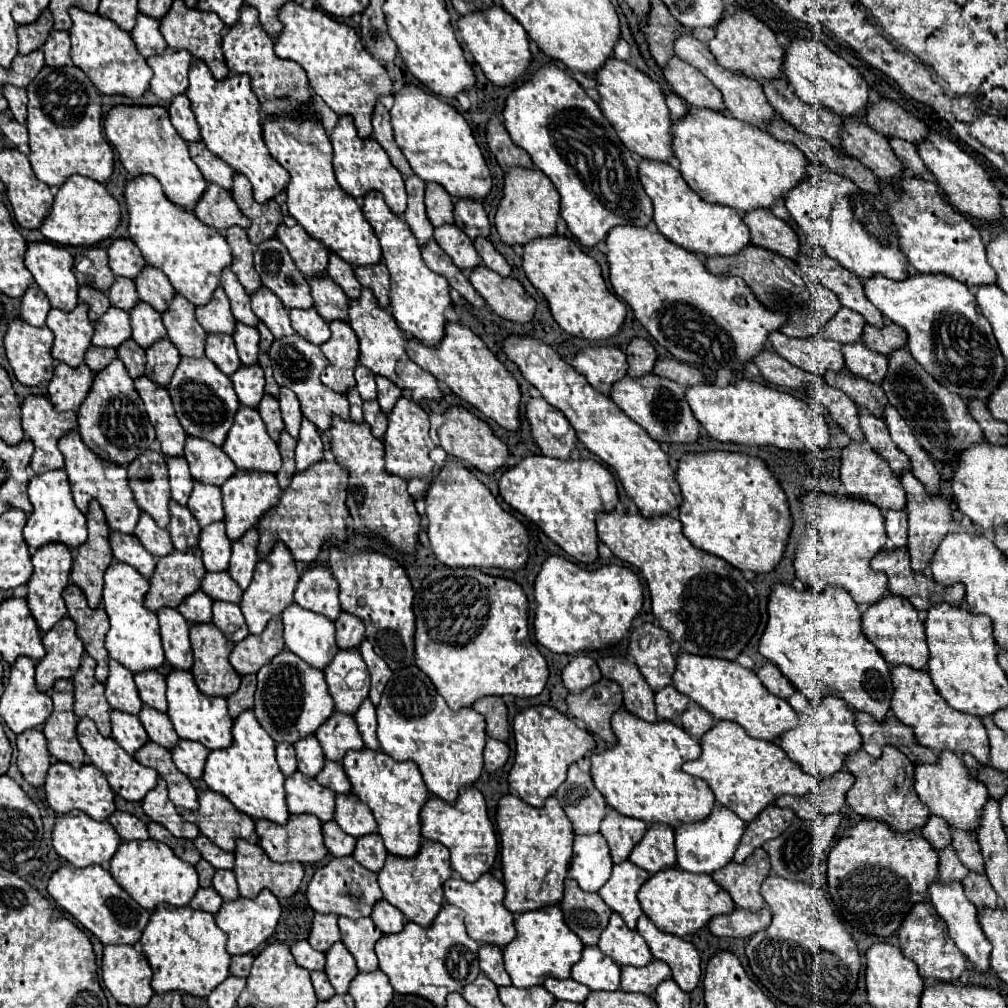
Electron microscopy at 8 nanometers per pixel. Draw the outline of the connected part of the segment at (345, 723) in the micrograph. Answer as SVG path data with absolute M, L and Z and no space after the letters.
M338 711L316 731L316 739L320 747L324 749L324 757L336 763L344 759L346 751L364 749L354 717L338 713Z

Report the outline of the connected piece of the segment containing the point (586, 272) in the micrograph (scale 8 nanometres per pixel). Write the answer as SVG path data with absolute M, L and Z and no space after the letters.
M560 235L530 241L524 245L522 269L528 281L546 297L552 317L566 333L588 341L604 341L620 331L626 305L608 291L598 263L588 257L576 241Z

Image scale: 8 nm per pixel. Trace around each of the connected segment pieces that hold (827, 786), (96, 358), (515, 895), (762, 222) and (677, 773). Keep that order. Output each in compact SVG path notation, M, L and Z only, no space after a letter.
M838 771L830 779L818 783L818 789L806 797L784 795L776 801L778 807L792 809L800 819L810 821L814 817L824 817L832 813L840 813L846 805L846 791L852 787L854 777L848 771Z
M90 347L86 351L86 365L90 367L92 373L100 373L106 365L110 365L110 361L114 361L116 349L104 349L104 347Z
M506 795L498 803L496 825L502 847L500 855L506 885L506 909L512 913L526 913L546 905L558 905L564 897L564 879L572 857L574 831L556 797L548 797L546 805L536 809L516 795Z
M752 211L744 215L744 223L750 227L752 243L764 249L770 249L792 261L798 259L798 235L790 225L776 219L772 211Z
M624 709L614 713L612 729L618 743L612 749L590 757L594 783L608 807L624 817L646 823L664 823L674 829L684 823L704 821L710 815L714 809L714 793L706 781L682 771L686 761L700 757L700 743L696 739L674 723L658 721L652 725Z

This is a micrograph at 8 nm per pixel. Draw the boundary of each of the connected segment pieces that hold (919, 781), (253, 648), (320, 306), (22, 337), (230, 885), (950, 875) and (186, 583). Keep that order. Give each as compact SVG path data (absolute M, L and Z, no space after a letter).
M944 751L940 755L938 765L916 765L916 785L914 785L920 801L928 805L930 813L942 817L950 827L962 831L976 831L982 821L982 805L988 801L988 791L982 783L968 777L968 769L960 761L960 757L952 751Z
M274 617L262 635L248 635L244 641L236 643L230 653L230 663L238 675L258 673L262 665L268 665L276 653L284 649L282 639L282 619Z
M326 275L326 277L310 277L312 297L314 297L314 309L326 323L340 319L348 321L348 303L350 299L346 293Z
M14 319L10 325L8 325L8 333L4 337L4 345L6 345L6 357L10 361L10 367L14 369L14 377L22 383L22 385L28 385L28 387L36 387L40 383L46 383L50 381L52 373L54 373L54 367L56 367L56 361L54 357L50 355L52 351L52 333L48 327L32 327L28 325L26 321L22 319Z
M216 871L214 875L214 889L226 899L238 899L240 893L238 893L238 883L236 883L236 877L232 871Z
M946 847L946 849L938 851L938 855L940 855L938 879L940 881L946 881L946 883L950 883L950 881L958 881L958 883L964 881L964 877L968 875L968 869L958 861L954 849L952 847Z
M200 549L190 553L172 551L158 559L156 571L150 579L150 591L146 595L146 607L158 611L162 607L176 609L184 597L200 589L200 581L206 575Z

